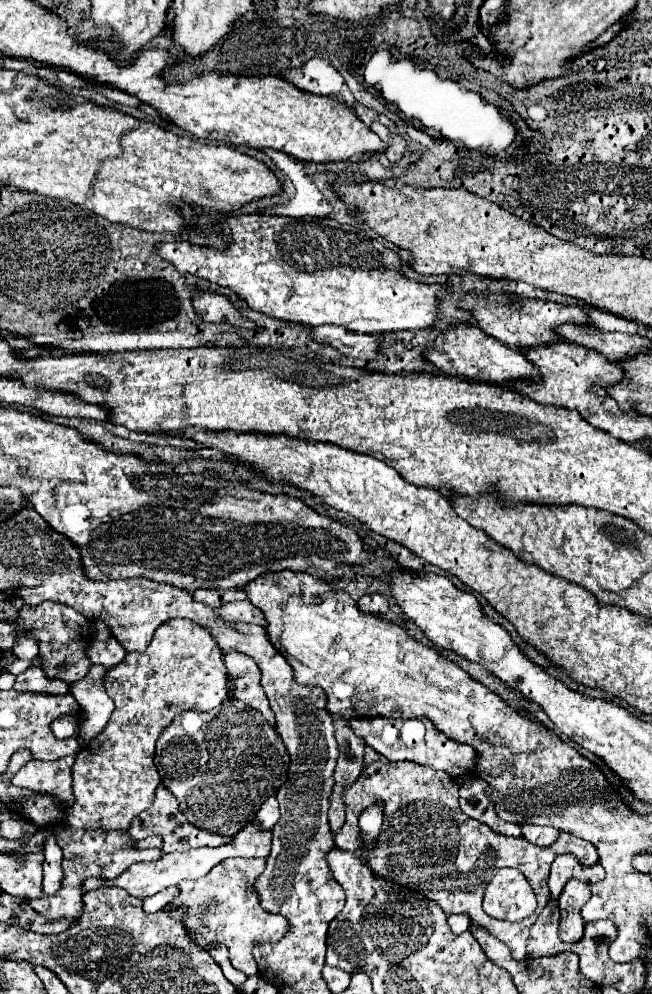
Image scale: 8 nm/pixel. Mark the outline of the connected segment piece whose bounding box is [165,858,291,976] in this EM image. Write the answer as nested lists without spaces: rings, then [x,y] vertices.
[[[229,858],[217,864],[207,876],[197,880],[183,880],[179,888],[179,898],[165,906],[175,908],[177,904],[185,904],[189,908],[187,928],[193,930],[197,944],[205,948],[207,944],[225,944],[229,948],[231,964],[247,976],[257,974],[257,964],[253,960],[251,950],[257,944],[277,944],[289,932],[289,920],[283,916],[269,914],[261,908],[261,898],[255,890],[255,880],[263,874],[265,860],[263,858]]]

